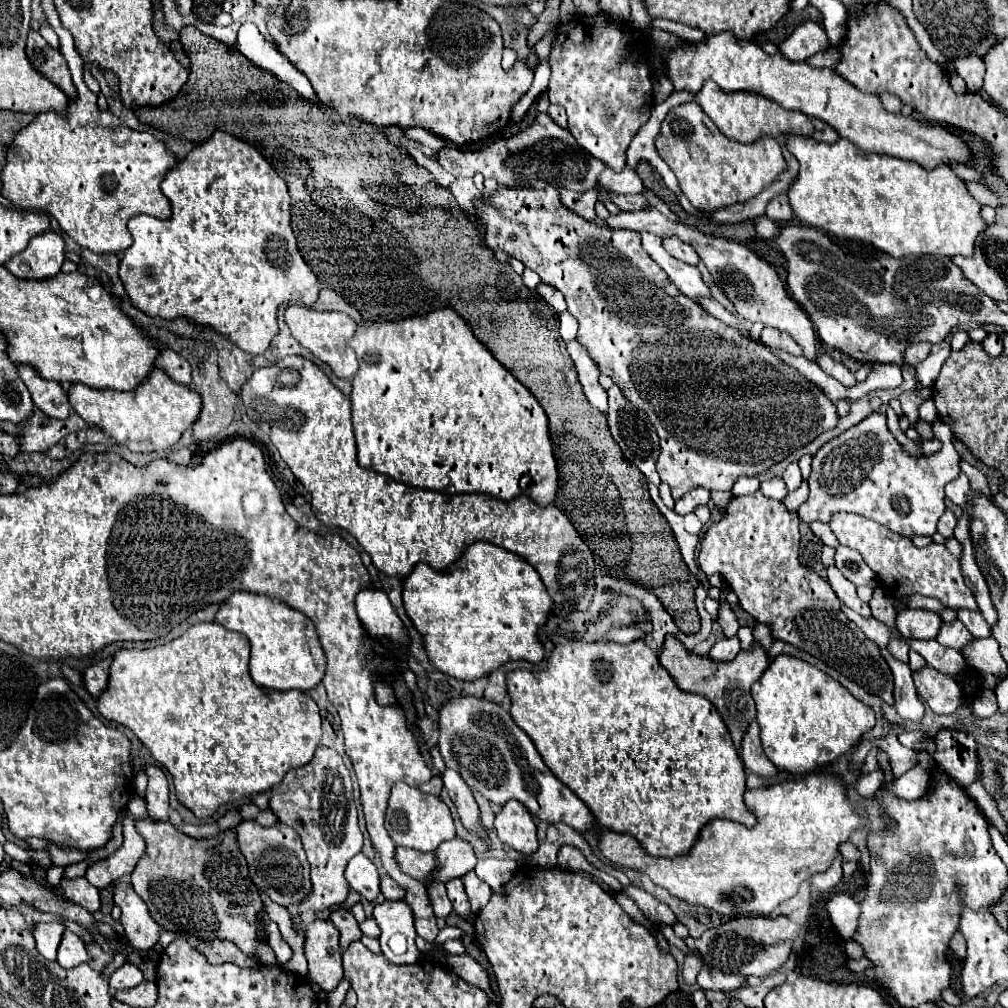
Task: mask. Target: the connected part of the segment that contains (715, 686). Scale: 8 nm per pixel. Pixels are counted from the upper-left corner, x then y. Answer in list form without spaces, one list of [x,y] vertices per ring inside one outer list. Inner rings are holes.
[[[668,636],[664,642],[664,648],[660,652],[660,662],[668,670],[668,674],[672,676],[672,680],[676,682],[676,686],[680,690],[704,696],[716,706],[718,714],[722,716],[722,720],[728,728],[728,734],[730,734],[736,750],[740,752],[740,744],[746,734],[746,728],[756,718],[756,706],[750,696],[750,686],[764,674],[764,670],[770,664],[766,650],[760,648],[758,644],[752,644],[752,648],[748,652],[740,652],[732,662],[716,662],[716,660],[708,660],[706,656],[700,658],[700,656],[688,652],[674,636]]]

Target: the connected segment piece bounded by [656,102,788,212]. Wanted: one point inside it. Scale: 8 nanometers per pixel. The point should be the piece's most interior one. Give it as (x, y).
(715, 172)

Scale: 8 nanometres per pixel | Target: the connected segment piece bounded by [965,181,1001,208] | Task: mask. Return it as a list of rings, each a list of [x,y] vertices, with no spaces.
[[[965,181],[966,187],[977,202],[993,208],[1000,207],[1000,200],[988,189],[976,182]]]

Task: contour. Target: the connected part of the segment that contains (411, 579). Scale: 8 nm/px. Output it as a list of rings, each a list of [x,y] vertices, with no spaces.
[[[470,544],[464,554],[442,572],[436,572],[434,568],[428,568],[428,564],[418,562],[404,578],[402,600],[406,616],[422,634],[430,664],[442,674],[472,682],[510,660],[526,660],[536,664],[544,656],[544,646],[540,644],[536,632],[544,626],[552,608],[552,600],[534,568],[524,558],[496,544]]]

